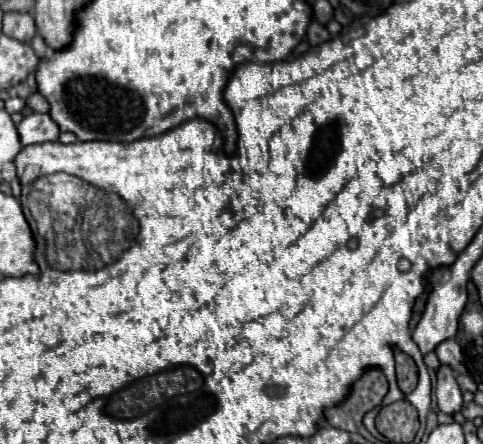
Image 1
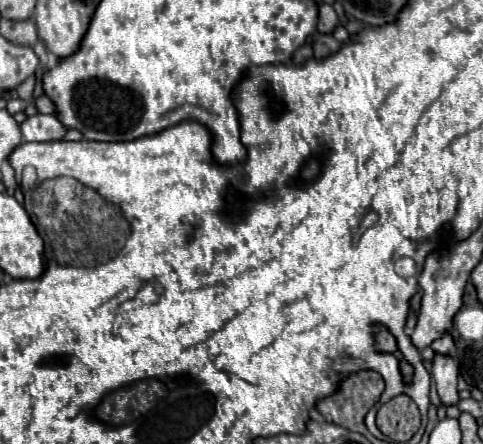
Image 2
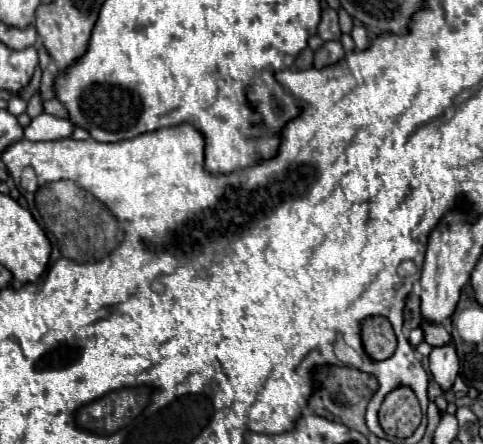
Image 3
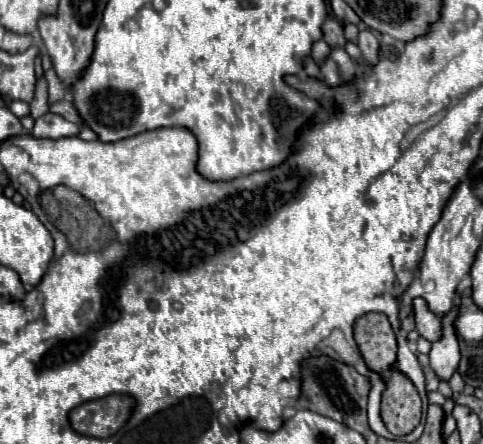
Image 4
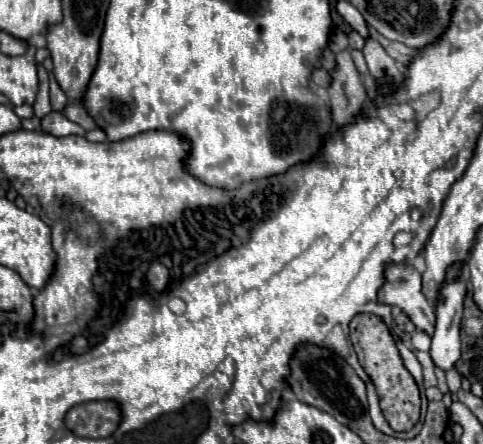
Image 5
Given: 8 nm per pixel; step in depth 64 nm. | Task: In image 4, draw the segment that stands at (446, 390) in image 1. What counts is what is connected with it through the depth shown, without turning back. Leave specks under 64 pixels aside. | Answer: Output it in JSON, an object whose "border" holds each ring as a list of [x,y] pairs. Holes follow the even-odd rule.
{"border":[[[454,304],[450,312],[442,316],[442,336],[440,340],[432,342],[430,350],[430,366],[442,380],[450,380],[460,362],[460,344],[454,328],[456,316],[458,316],[458,304]]]}

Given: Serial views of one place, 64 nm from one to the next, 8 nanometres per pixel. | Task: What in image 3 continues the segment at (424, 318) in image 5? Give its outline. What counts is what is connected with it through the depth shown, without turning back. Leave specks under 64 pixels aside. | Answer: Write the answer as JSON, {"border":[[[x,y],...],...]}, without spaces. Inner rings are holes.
{"border":[[[422,320],[420,328],[424,330],[424,340],[430,344],[430,346],[444,346],[448,344],[452,338],[450,338],[450,332],[446,330],[444,324],[432,324],[432,322],[426,322]]]}

